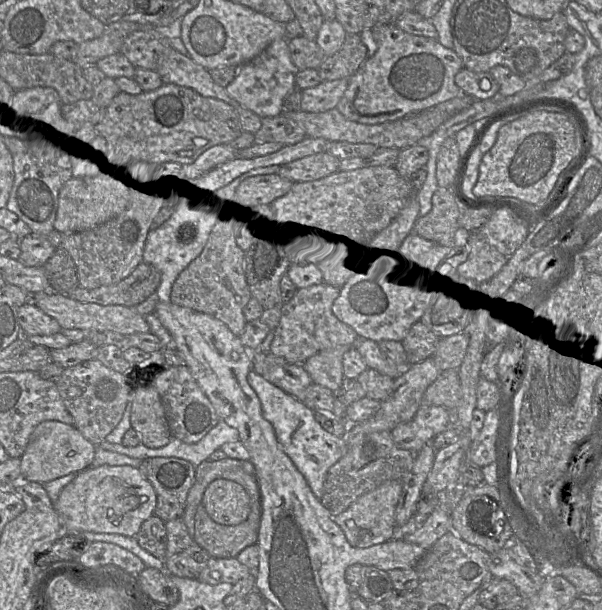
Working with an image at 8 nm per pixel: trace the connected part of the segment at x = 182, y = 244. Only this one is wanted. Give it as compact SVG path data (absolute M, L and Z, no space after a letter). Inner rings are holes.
M272 165L269 167L250 170L228 186L216 193L208 194L202 198L185 198L183 202L174 206L170 218L157 228L152 228L147 235L143 251L142 262L154 266L161 273L161 282L156 291L143 302L133 308L137 313L144 316L150 327L150 333L161 341L162 347L173 346L172 337L167 329L161 324L153 313L157 303L170 302L170 293L178 275L202 252L211 229L219 222L223 222L227 212L235 205L235 192L237 188L248 178L258 175L278 174L281 166Z

